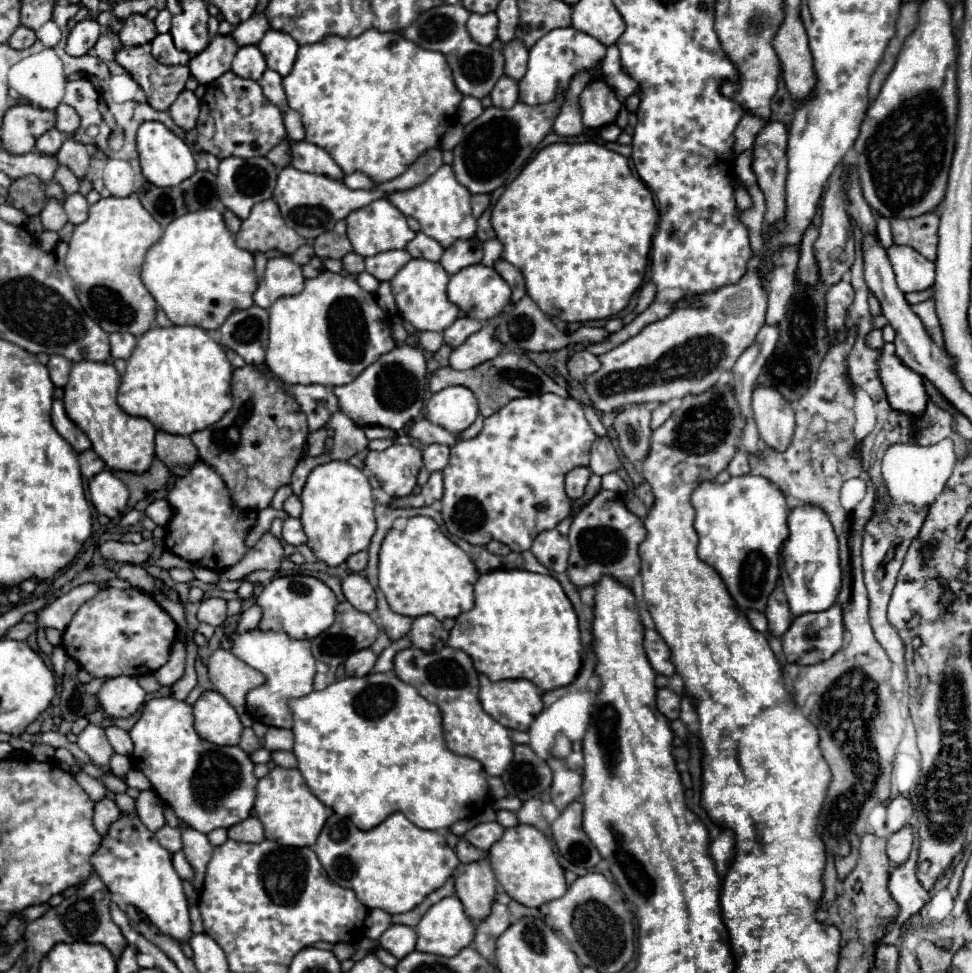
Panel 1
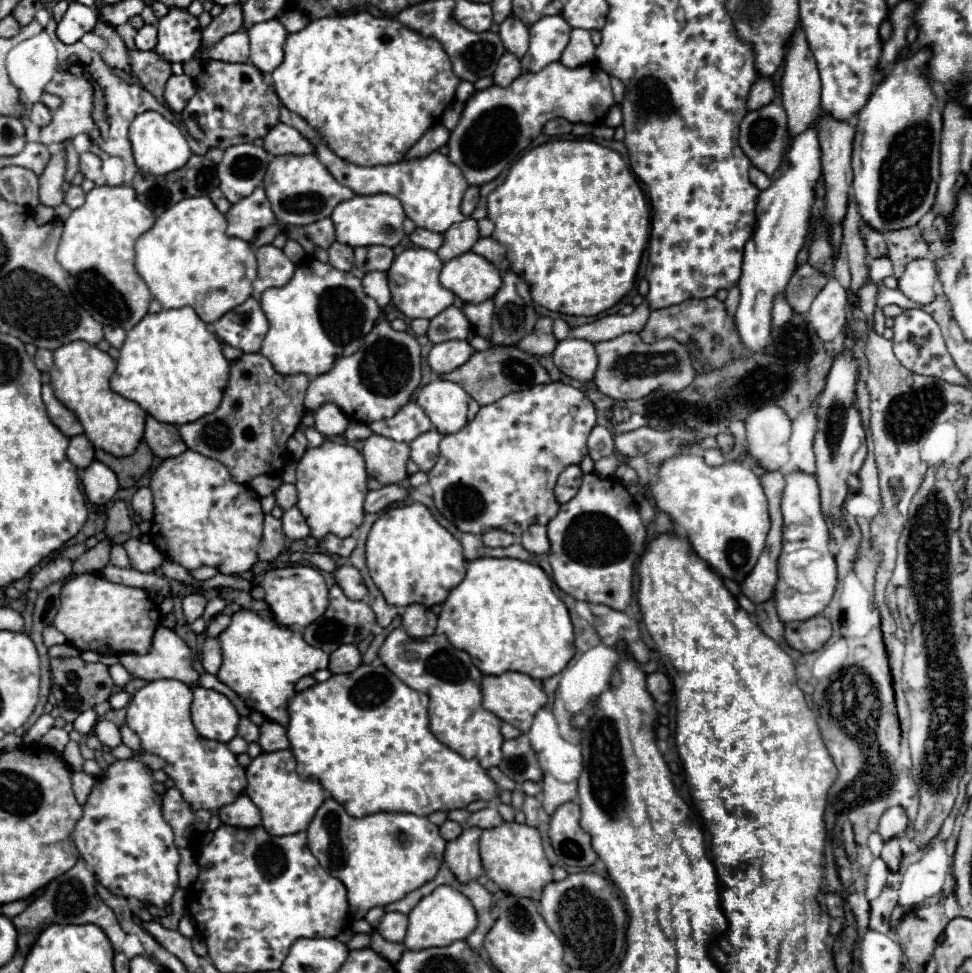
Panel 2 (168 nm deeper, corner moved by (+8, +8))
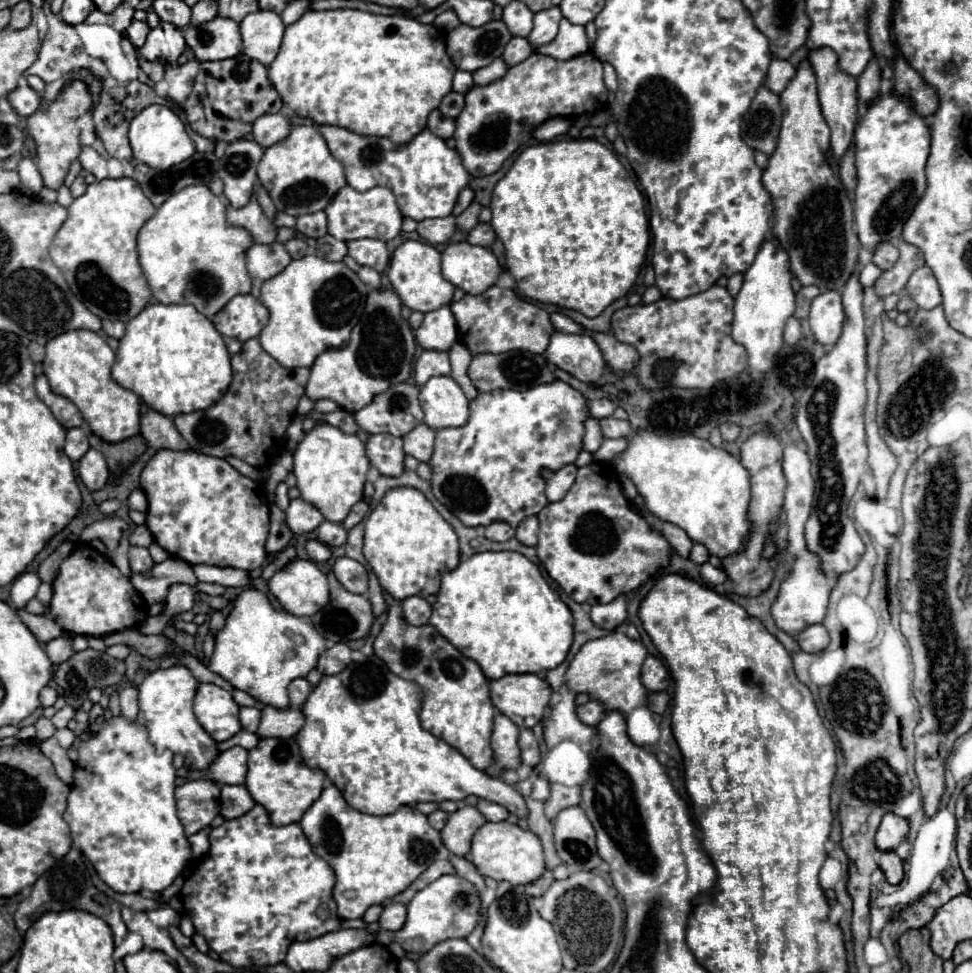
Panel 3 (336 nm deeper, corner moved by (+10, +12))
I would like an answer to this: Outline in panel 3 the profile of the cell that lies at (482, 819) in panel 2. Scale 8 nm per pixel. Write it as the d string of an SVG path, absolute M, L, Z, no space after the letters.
M479 800L477 808L479 808L479 812L483 812L483 816L489 822L501 822L501 820L507 820L507 816L509 816L509 812L507 812L505 806L489 802L489 800Z

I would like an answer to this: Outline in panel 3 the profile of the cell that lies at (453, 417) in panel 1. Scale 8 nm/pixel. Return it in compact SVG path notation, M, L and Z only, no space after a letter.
M451 376L431 378L425 386L421 386L419 400L429 428L441 430L467 424L469 400Z

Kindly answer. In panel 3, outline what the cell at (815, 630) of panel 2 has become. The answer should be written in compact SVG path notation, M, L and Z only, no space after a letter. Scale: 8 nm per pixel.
M815 624L815 626L805 628L799 636L795 636L795 640L799 642L801 650L809 652L809 654L821 652L821 650L825 650L829 646L829 634L827 634L823 624Z

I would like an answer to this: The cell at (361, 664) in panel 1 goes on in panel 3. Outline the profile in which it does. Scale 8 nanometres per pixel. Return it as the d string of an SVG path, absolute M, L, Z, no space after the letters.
M341 642L341 644L335 644L333 648L325 650L321 656L319 656L319 664L317 664L317 670L321 674L337 674L341 672L347 664L351 662L351 648Z

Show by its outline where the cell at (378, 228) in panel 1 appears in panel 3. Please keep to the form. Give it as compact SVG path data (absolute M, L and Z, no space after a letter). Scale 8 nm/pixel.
M345 186L329 202L329 206L325 208L325 214L327 214L329 234L343 242L357 240L357 238L377 238L377 240L385 240L385 242L393 240L401 232L401 222L403 222L403 216L397 208L393 192L383 186L375 186L365 192Z

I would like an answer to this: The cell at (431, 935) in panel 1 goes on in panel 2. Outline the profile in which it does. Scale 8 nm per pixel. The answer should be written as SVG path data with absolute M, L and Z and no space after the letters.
M439 886L429 896L419 900L419 904L409 912L409 928L405 936L405 948L431 948L431 946L447 946L455 940L465 940L477 924L475 908L467 896L463 896L457 888Z

